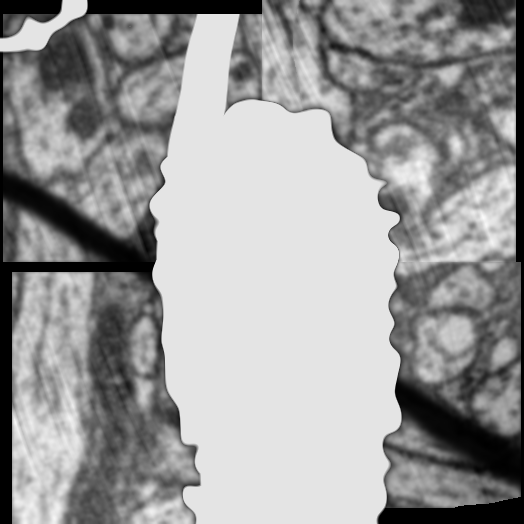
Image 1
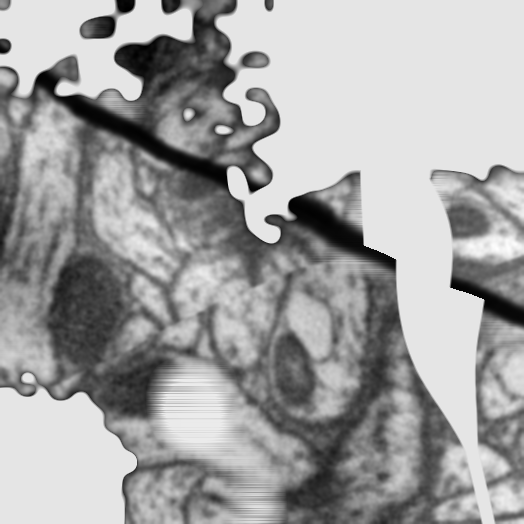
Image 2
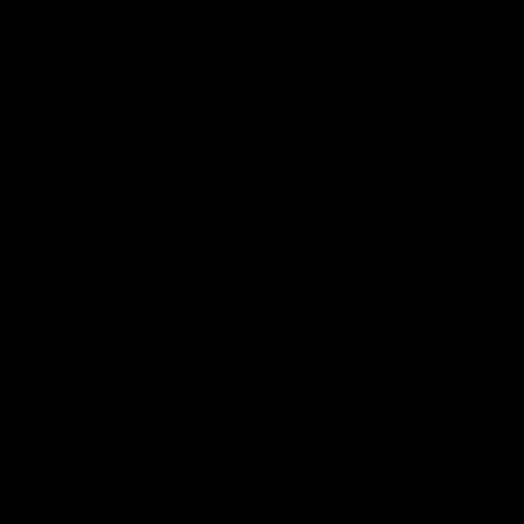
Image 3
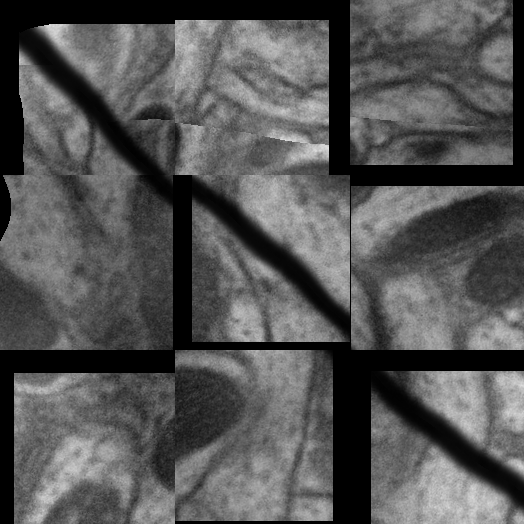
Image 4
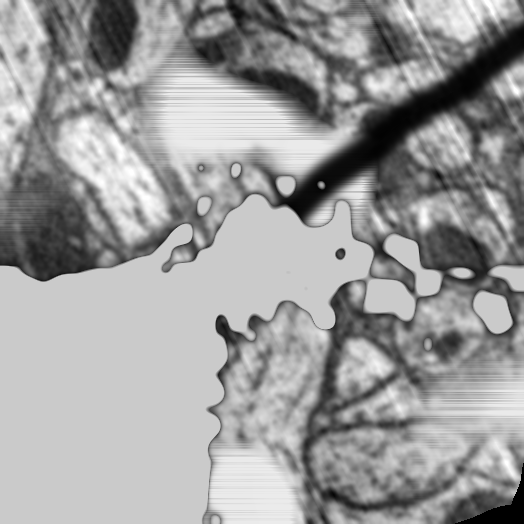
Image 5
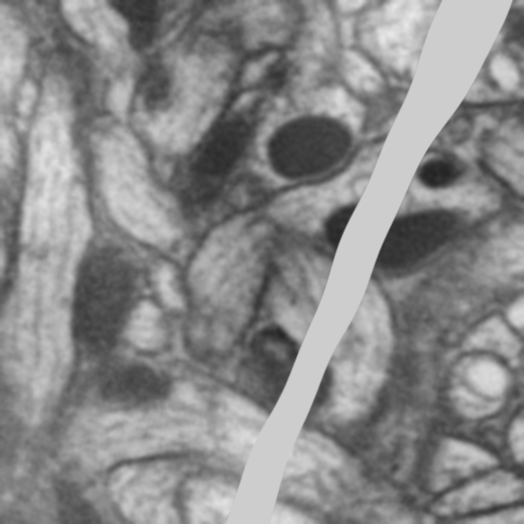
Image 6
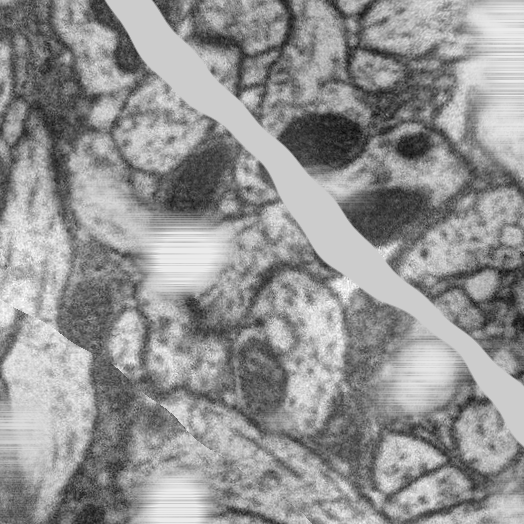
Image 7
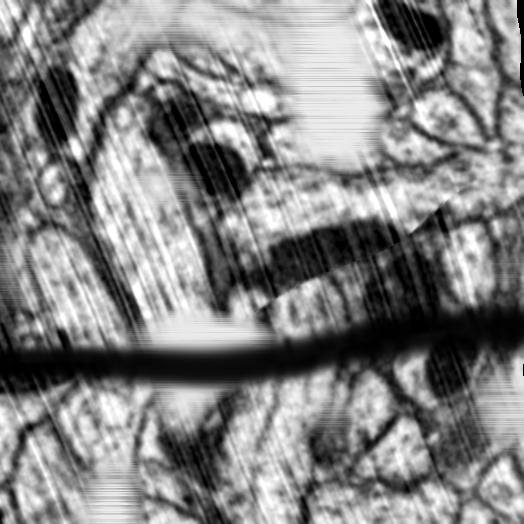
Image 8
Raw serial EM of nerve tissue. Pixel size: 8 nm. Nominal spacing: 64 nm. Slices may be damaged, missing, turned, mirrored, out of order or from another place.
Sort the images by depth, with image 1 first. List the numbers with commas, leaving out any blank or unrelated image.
1, 7, 6, 2, 5, 4, 8

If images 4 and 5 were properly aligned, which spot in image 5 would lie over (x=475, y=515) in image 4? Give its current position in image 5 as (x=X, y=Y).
(x=272, y=436)

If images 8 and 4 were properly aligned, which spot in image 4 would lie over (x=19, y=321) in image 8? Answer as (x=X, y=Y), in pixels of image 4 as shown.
(x=220, y=278)

